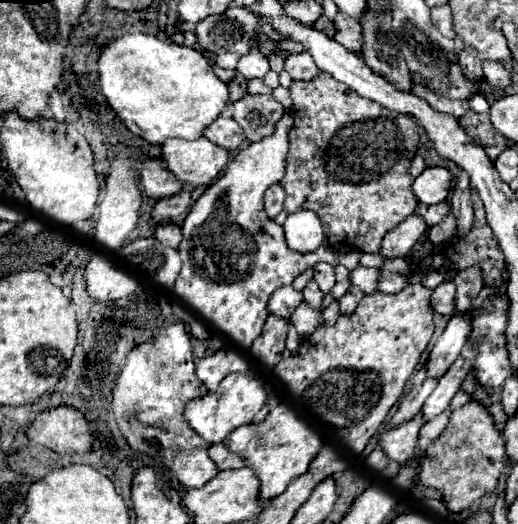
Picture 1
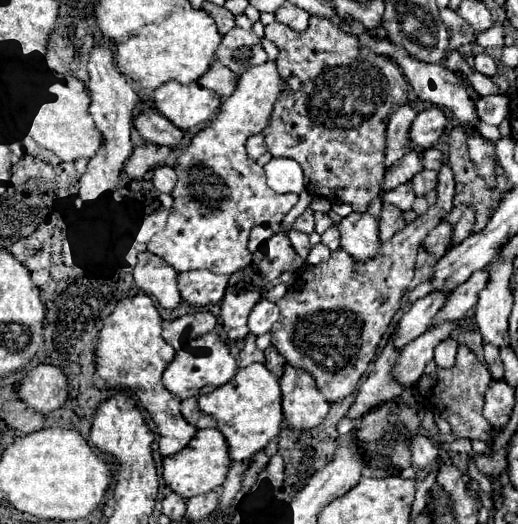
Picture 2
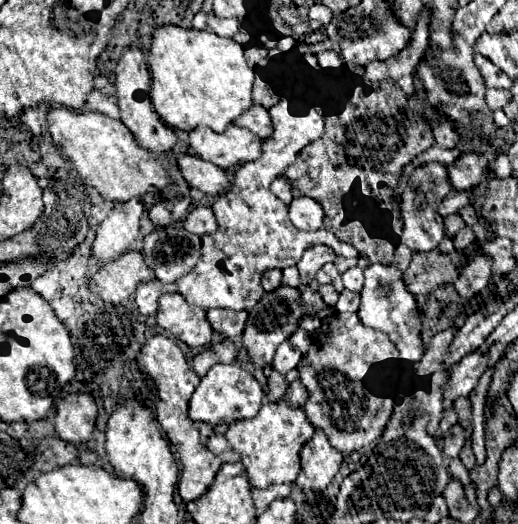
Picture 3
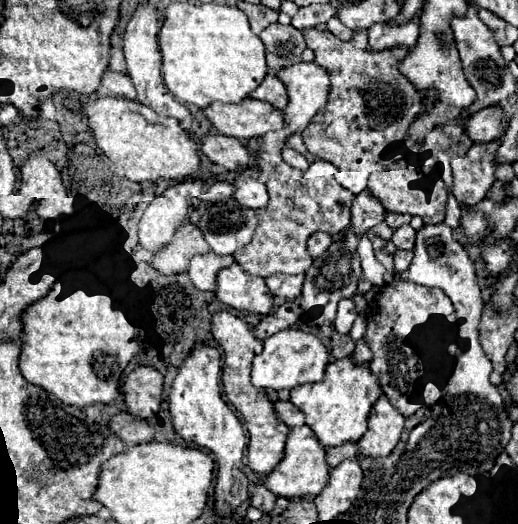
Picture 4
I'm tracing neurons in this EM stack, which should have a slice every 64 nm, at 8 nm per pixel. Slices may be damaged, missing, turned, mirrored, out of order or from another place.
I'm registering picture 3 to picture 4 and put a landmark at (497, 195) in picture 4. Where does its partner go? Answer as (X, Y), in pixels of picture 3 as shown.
(448, 243)

